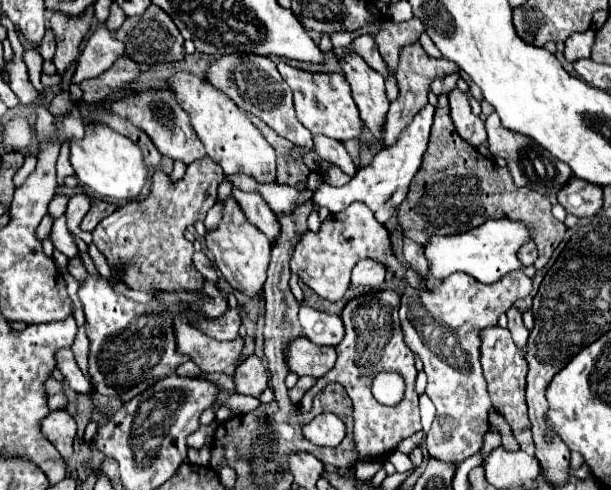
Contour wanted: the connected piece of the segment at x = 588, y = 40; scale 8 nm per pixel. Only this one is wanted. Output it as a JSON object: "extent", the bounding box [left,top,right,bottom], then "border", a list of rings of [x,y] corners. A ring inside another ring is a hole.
{"extent":[565,29,595,63],"border":[[[589,29],[585,33],[575,33],[565,41],[565,59],[569,63],[589,57],[591,55],[591,47],[595,41],[595,29]]]}

